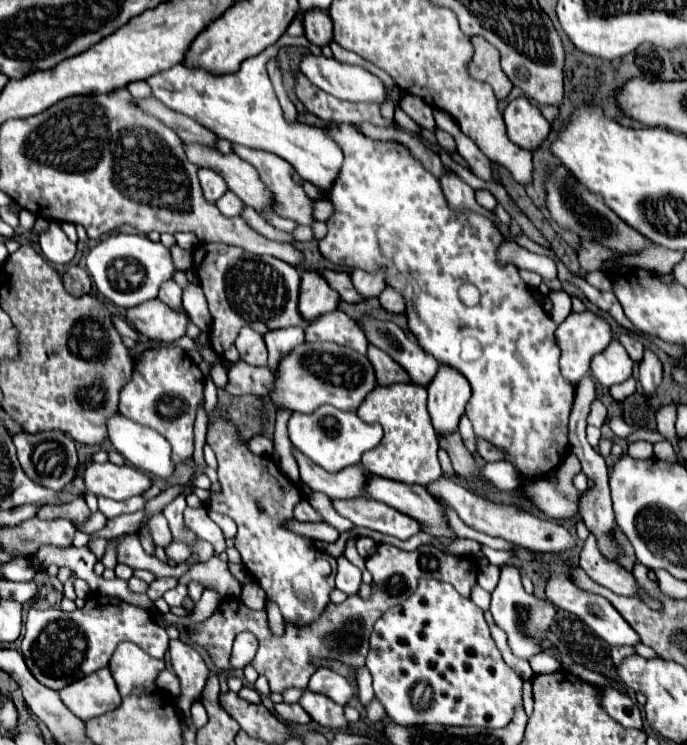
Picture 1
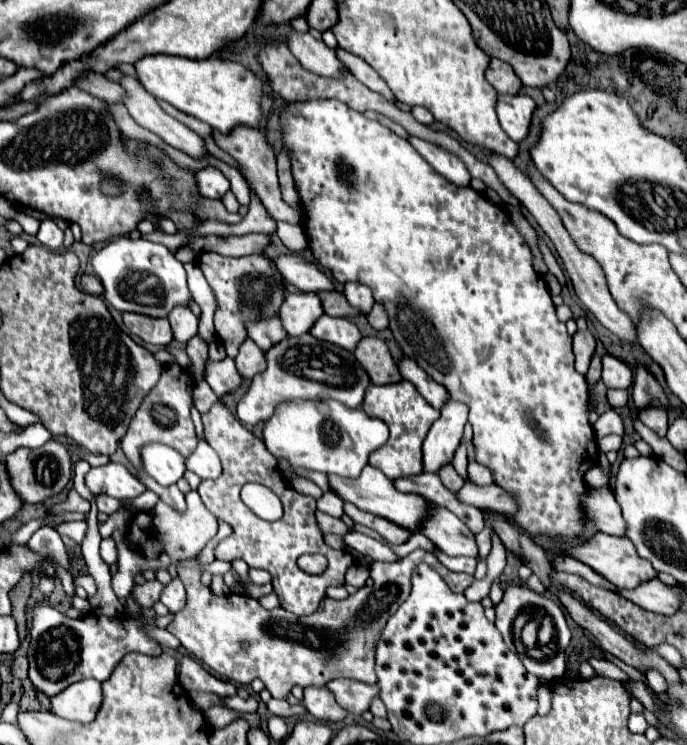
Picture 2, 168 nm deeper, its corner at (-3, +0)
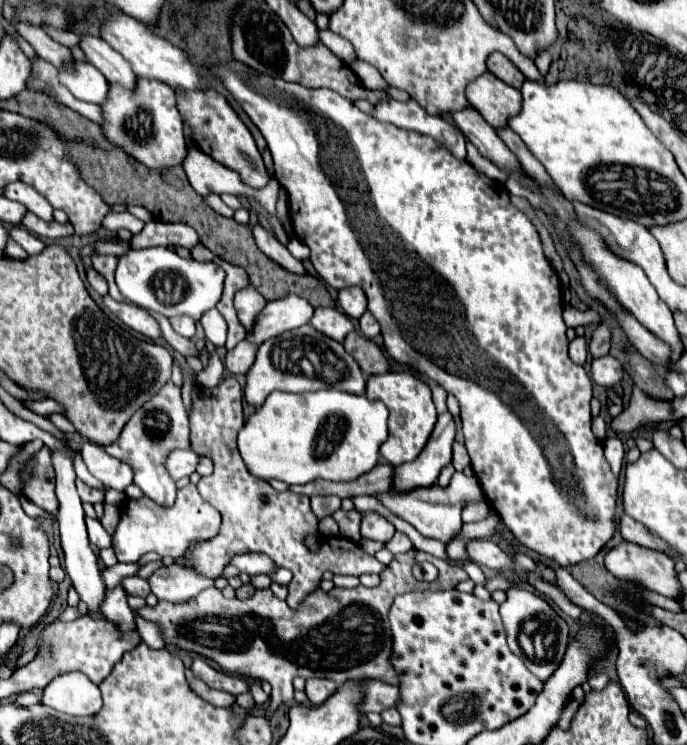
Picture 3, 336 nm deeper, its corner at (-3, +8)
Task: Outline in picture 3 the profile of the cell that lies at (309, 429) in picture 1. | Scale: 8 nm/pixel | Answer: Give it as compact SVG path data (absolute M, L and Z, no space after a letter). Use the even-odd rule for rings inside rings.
M337 389L313 393L273 391L239 431L237 449L247 465L247 471L263 481L277 479L287 485L305 485L315 479L353 481L377 465L379 447L387 439L387 415L385 403L369 401L365 395L351 395Z

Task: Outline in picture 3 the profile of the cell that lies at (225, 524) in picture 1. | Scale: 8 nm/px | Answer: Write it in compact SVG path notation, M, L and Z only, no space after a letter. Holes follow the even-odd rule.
M411 549L391 561L381 575L379 587L333 587L329 593L315 589L305 597L297 611L277 599L271 589L257 589L247 601L239 601L237 597L227 599L217 589L205 589L185 603L159 601L155 607L141 607L137 609L137 615L157 623L163 629L167 645L213 659L227 673L255 681L269 681L273 687L273 705L293 701L295 677L325 677L337 685L369 677L399 685L399 677L389 661L393 637L391 625L387 625L387 615L397 595L415 591L411 573L415 561L431 561L439 569L439 577L429 589L449 591L455 589L459 581L469 579L461 567L451 567L443 559L433 559L431 555Z

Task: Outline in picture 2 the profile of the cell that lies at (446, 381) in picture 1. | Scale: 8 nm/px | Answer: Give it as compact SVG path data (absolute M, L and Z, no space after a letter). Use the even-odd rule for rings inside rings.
M449 397L441 409L441 417L429 429L423 443L425 471L437 473L441 465L453 459L453 453L463 437L463 427L467 423L467 405Z

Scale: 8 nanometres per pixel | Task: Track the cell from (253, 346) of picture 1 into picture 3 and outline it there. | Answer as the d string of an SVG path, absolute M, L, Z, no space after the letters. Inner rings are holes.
M245 339L241 343L237 343L235 349L227 351L225 367L229 369L229 373L245 375L251 369L251 363L255 361L255 351L257 351L257 347L251 347L251 343L247 343Z

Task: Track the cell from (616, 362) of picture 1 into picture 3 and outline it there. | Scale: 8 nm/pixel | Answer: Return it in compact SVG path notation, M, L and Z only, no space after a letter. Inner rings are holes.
M605 355L591 361L591 377L601 387L613 387L615 383L621 381L623 367L615 357Z

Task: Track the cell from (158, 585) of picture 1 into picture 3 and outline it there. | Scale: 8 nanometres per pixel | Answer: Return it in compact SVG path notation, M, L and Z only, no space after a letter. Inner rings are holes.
M137 575L133 577L125 577L121 581L121 587L129 593L129 595L137 595L137 597L147 597L151 593L151 589L147 587L147 579L141 579Z

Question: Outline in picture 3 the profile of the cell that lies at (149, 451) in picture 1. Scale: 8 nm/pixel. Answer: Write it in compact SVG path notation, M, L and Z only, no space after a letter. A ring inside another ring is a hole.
M179 449L179 451L173 451L171 457L167 457L167 471L177 481L181 477L189 477L191 473L195 473L197 463L199 463L199 455L195 455L189 449L185 451Z

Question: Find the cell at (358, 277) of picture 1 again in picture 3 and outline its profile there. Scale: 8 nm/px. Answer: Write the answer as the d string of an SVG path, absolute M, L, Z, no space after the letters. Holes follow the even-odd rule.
M359 287L341 289L337 303L343 309L343 313L349 315L351 319L359 319L367 311L367 297L363 295L363 289Z

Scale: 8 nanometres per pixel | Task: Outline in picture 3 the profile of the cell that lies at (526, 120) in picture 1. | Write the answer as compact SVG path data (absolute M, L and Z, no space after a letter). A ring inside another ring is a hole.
M489 71L467 85L467 101L493 127L505 127L507 117L519 113L521 95L515 87L503 83Z

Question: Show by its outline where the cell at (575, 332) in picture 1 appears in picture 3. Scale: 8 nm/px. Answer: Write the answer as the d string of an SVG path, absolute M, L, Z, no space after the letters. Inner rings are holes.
M575 337L571 343L569 343L569 357L573 363L577 365L583 365L585 363L585 355L587 355L587 343L583 337Z

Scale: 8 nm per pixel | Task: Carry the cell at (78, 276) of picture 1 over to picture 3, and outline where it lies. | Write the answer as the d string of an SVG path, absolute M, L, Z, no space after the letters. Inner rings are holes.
M95 269L87 271L87 281L89 285L99 293L99 295L107 295L107 281L103 275L99 275Z

